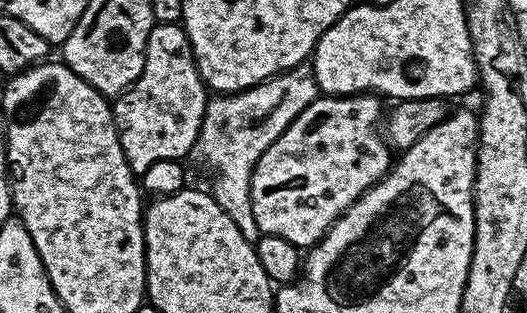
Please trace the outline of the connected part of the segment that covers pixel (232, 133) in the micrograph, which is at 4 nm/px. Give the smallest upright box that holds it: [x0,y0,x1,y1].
[192,64,320,243]

